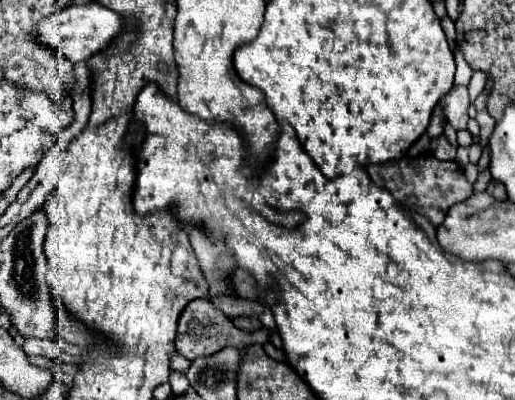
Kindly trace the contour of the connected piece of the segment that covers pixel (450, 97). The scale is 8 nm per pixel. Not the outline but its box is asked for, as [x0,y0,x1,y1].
[441,84,469,130]

